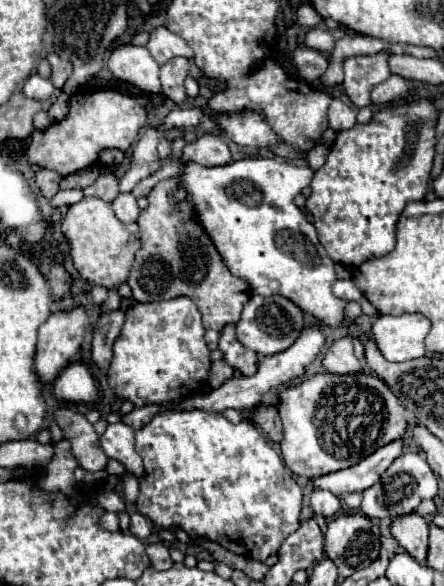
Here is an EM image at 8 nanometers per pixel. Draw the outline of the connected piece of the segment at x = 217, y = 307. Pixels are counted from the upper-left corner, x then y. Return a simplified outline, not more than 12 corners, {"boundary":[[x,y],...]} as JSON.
{"boundary":[[177,180],[137,220],[127,278],[145,304],[187,296],[207,330],[251,286],[227,270]]}

